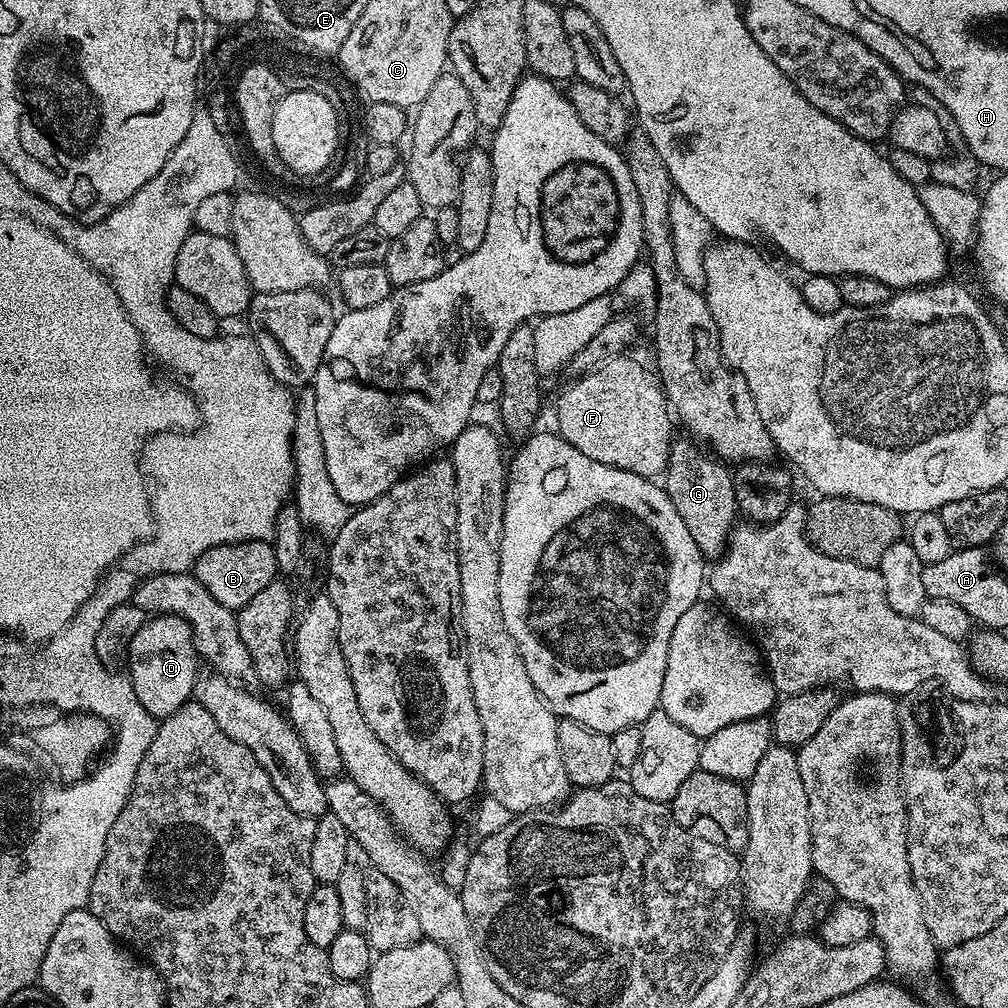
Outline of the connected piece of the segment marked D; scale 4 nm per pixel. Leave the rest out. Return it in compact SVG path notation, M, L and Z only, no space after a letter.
M152 616L134 634L126 655L127 675L138 694L138 702L150 715L163 718L174 714L193 699L198 679L198 657L192 641L192 627L180 616Z

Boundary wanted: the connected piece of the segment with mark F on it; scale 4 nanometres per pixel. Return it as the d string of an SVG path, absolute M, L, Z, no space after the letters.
M628 359L611 360L609 364L602 366L602 370L588 372L573 379L572 385L556 400L555 427L560 436L566 438L570 446L574 446L574 450L582 450L582 454L586 454L586 458L594 458L594 462L602 462L630 474L660 478L668 467L668 455L674 443L674 416L655 371L648 369L647 372L642 365Z

